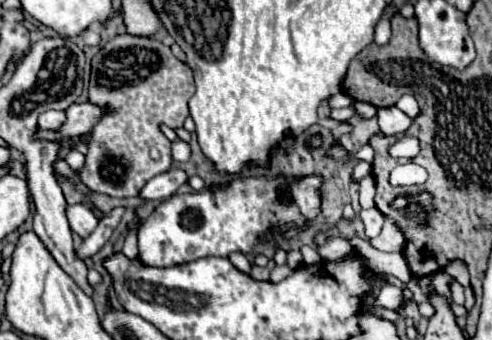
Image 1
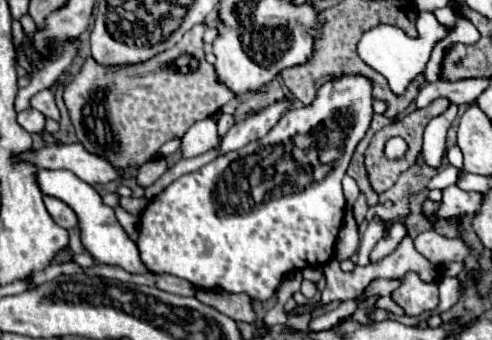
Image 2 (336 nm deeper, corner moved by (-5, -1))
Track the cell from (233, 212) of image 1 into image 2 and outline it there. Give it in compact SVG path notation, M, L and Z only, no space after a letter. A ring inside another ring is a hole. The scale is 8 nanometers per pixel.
M345 76L341 80L333 80L333 82L327 82L325 86L321 86L315 102L311 106L303 106L303 108L291 108L285 116L281 116L281 120L277 122L277 126L267 134L263 136L263 140L255 140L247 146L243 146L241 150L235 150L235 152L229 152L225 156L219 156L215 158L213 162L205 164L203 168L199 168L197 172L191 172L191 174L185 174L181 176L179 180L175 180L173 184L169 184L159 196L155 196L149 206L145 208L145 212L141 214L141 230L139 230L139 238L137 238L137 246L139 246L139 252L141 252L141 260L143 264L149 268L149 272L153 274L171 274L171 276L177 276L177 278L183 278L183 280L189 280L195 288L221 288L221 290L227 290L227 292L247 292L253 300L267 300L271 298L271 294L277 290L279 282L285 278L285 274L291 274L295 270L301 270L305 266L321 266L325 262L331 260L331 256L335 254L333 252L333 246L335 246L335 238L339 234L339 228L341 228L341 222L343 222L343 208L345 208L345 198L343 198L343 190L341 190L341 178L345 176L345 170L349 166L349 160L353 156L353 150L355 146L359 144L359 140L365 136L367 128L369 128L369 122L371 122L371 116L373 116L373 98L371 98L371 82L363 76ZM327 120L337 120L337 132L339 132L339 148L337 152L325 152L325 150L315 150L317 154L311 154L309 148L303 152L301 148L295 150L295 140L297 136L311 136L311 142L313 142L313 134L315 130L325 124Z

